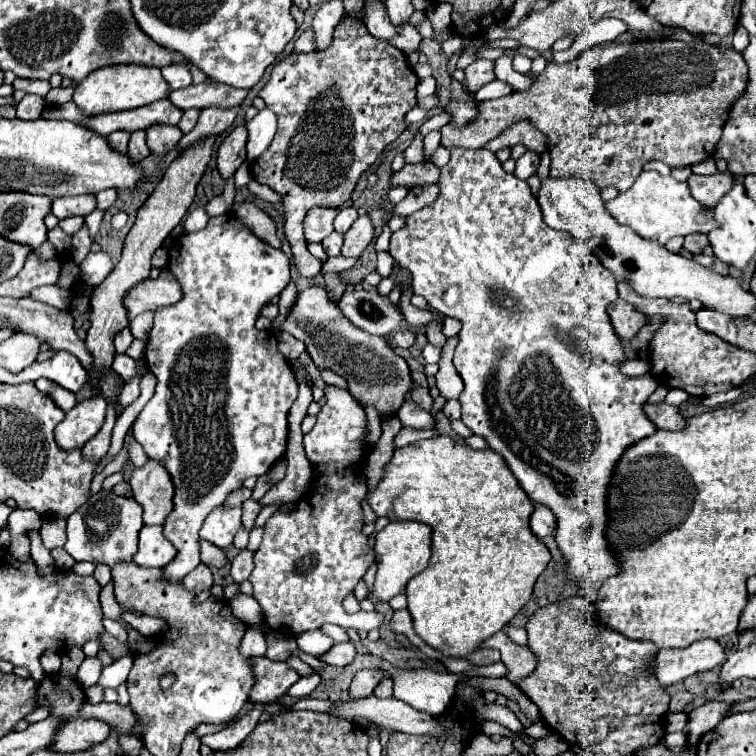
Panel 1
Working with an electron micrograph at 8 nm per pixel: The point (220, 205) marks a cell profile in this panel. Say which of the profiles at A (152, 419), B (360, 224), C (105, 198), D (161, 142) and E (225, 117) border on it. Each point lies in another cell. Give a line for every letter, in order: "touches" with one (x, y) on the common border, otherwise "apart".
A: touches (219, 215)
B: apart
C: apart
D: apart
E: apart

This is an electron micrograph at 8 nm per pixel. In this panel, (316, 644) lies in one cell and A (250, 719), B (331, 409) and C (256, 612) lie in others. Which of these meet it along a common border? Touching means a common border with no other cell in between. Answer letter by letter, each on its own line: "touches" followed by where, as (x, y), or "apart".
A: apart
B: touches (307, 631)
C: apart

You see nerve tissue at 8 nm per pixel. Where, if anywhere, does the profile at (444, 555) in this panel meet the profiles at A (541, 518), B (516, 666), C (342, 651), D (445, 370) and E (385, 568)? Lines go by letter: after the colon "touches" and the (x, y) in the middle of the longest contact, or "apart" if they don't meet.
A: touches (529, 525)
B: touches (489, 637)
C: apart
D: apart
E: touches (430, 545)

